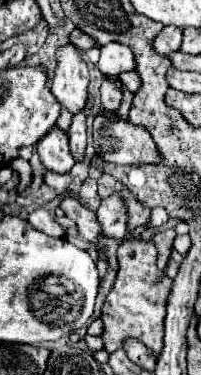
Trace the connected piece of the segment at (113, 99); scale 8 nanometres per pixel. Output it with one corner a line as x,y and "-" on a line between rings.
103,80
99,92
101,92
101,104
103,104
103,108
115,112
119,108
119,104
121,104
121,98
123,98
121,90
117,90
109,80

